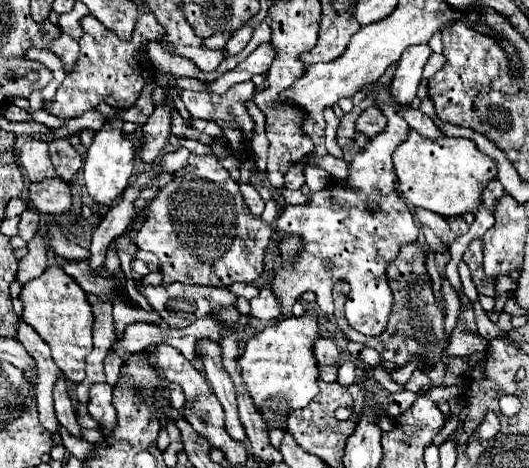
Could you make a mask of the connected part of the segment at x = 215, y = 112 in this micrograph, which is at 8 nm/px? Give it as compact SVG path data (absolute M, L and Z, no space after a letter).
M246 81L246 83L236 83L234 87L230 87L224 95L216 95L216 93L196 93L196 91L182 91L182 101L184 101L184 105L186 105L186 109L190 111L190 115L192 117L196 117L196 119L212 119L212 121L216 121L220 127L222 127L222 131L224 131L224 135L226 135L226 139L228 139L228 147L232 149L232 153L236 155L236 157L240 157L240 155L244 155L244 153L250 153L250 149L252 149L252 137L254 137L254 121L252 121L252 117L250 117L250 113L248 113L248 101L254 97L254 93L256 93L256 85L252 83L252 81Z

